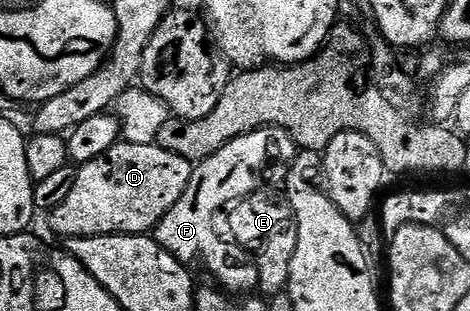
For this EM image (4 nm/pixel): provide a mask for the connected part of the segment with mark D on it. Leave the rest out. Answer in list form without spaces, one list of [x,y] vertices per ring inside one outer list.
[[[119,143],[110,146],[110,150],[106,150],[106,154],[102,154],[98,158],[94,158],[90,162],[79,165],[76,168],[76,177],[74,178],[74,187],[71,188],[69,196],[62,201],[59,206],[54,206],[54,210],[47,213],[46,220],[48,224],[63,238],[71,238],[73,236],[142,236],[151,233],[159,224],[162,217],[172,209],[174,202],[178,202],[178,198],[182,198],[182,194],[186,190],[186,186],[192,177],[193,161],[186,158],[178,158],[178,154],[170,154],[170,150],[162,150],[159,144],[147,144],[146,146],[138,146],[137,144]]]

